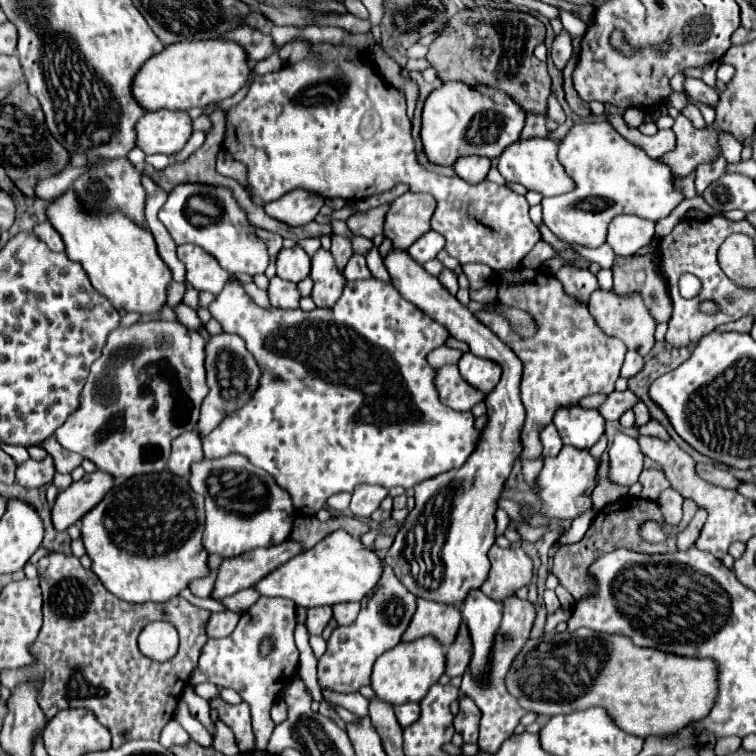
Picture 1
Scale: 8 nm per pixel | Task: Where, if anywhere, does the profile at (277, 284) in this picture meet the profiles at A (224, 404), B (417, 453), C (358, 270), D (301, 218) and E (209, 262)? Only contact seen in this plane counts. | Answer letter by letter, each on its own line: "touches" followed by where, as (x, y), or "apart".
A: apart
B: touches (284, 308)
C: apart
D: apart
E: apart

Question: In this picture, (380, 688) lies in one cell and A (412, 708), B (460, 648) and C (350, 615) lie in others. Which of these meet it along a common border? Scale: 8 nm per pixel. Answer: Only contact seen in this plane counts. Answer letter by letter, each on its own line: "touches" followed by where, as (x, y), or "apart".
A: touches (406, 703)
B: touches (444, 661)
C: apart

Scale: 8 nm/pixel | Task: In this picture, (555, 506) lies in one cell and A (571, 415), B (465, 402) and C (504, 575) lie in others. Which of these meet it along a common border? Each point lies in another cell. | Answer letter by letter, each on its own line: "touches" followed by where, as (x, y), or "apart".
A: touches (575, 446)
B: apart
C: apart

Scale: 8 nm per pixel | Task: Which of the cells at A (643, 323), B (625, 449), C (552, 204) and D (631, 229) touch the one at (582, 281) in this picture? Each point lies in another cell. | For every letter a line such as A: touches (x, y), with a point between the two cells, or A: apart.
A: touches (591, 294)
B: apart
C: apart
D: apart

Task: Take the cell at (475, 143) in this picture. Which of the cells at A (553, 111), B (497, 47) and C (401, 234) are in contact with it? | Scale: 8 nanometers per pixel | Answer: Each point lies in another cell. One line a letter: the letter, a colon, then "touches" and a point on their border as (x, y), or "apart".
A: apart
B: touches (491, 87)
C: apart

